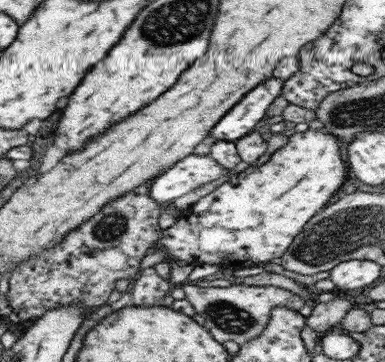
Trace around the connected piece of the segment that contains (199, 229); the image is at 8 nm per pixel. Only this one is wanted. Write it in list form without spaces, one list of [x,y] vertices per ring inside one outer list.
[[[307,129],[304,132],[293,132],[293,134],[288,136],[286,144],[275,150],[265,163],[257,167],[249,165],[243,171],[233,173],[228,177],[227,181],[221,183],[210,193],[199,198],[199,200],[189,208],[185,208],[181,213],[178,213],[173,225],[168,229],[162,230],[159,240],[154,244],[153,248],[150,248],[150,251],[153,249],[161,249],[159,247],[163,246],[163,248],[167,249],[167,254],[171,256],[169,261],[185,261],[192,267],[209,264],[221,266],[221,268],[249,268],[252,264],[267,263],[272,259],[280,257],[287,250],[287,247],[292,243],[292,240],[301,230],[303,230],[306,221],[311,219],[311,217],[313,217],[325,205],[325,203],[327,203],[327,200],[331,198],[331,195],[335,193],[335,190],[343,184],[343,180],[345,180],[345,178],[350,174],[351,173],[345,171],[345,163],[343,163],[341,157],[339,157],[337,137],[333,137],[333,135],[329,135],[329,133],[325,133],[325,131],[322,130],[313,131]]]

